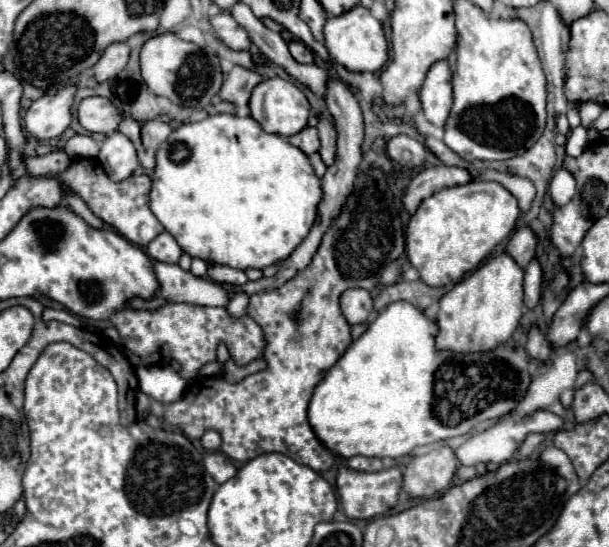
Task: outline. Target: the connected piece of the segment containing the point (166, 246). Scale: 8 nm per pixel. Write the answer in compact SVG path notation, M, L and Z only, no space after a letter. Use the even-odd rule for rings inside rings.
M166 231L160 233L156 239L152 239L146 251L154 261L162 261L162 263L178 263L182 255L182 249L178 247L176 239Z

